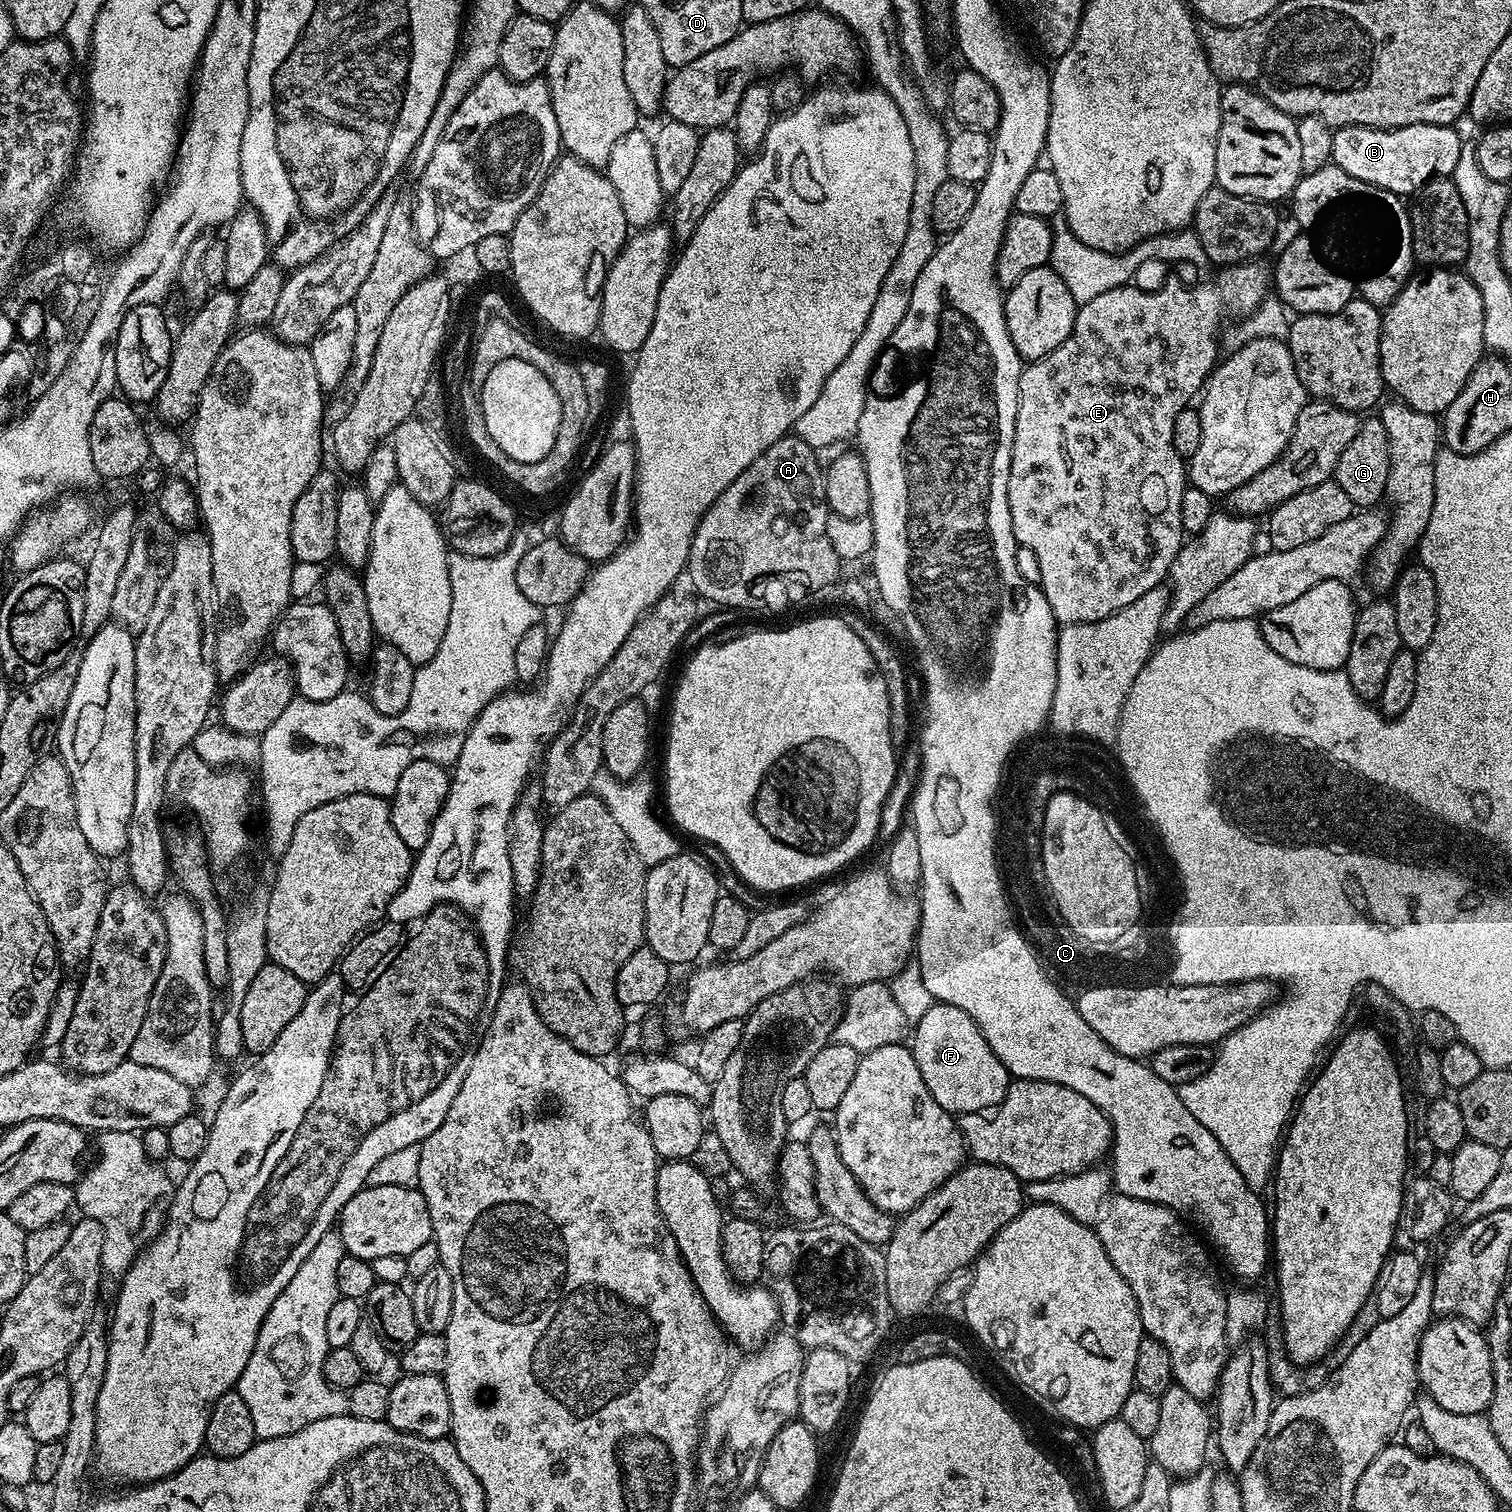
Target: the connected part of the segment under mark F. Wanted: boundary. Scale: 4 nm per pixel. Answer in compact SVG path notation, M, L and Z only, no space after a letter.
M933 1003L932 1008L914 1024L910 1047L914 1062L918 1062L922 1082L926 1082L926 1090L934 1094L934 1102L938 1102L942 1110L953 1114L981 1112L1002 1102L1010 1083L1008 1071L1002 1062L998 1062L994 1050L990 1050L990 1042L982 1038L980 1027L966 1010Z

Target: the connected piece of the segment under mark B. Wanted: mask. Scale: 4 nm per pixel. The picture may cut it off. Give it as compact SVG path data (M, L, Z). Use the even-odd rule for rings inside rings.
M1351 124L1333 131L1334 150L1332 163L1338 165L1350 178L1370 182L1382 190L1390 190L1401 198L1408 198L1411 192L1419 193L1428 183L1437 178L1451 177L1458 163L1462 136L1456 133L1455 127L1446 124L1415 124L1401 128L1367 128Z

